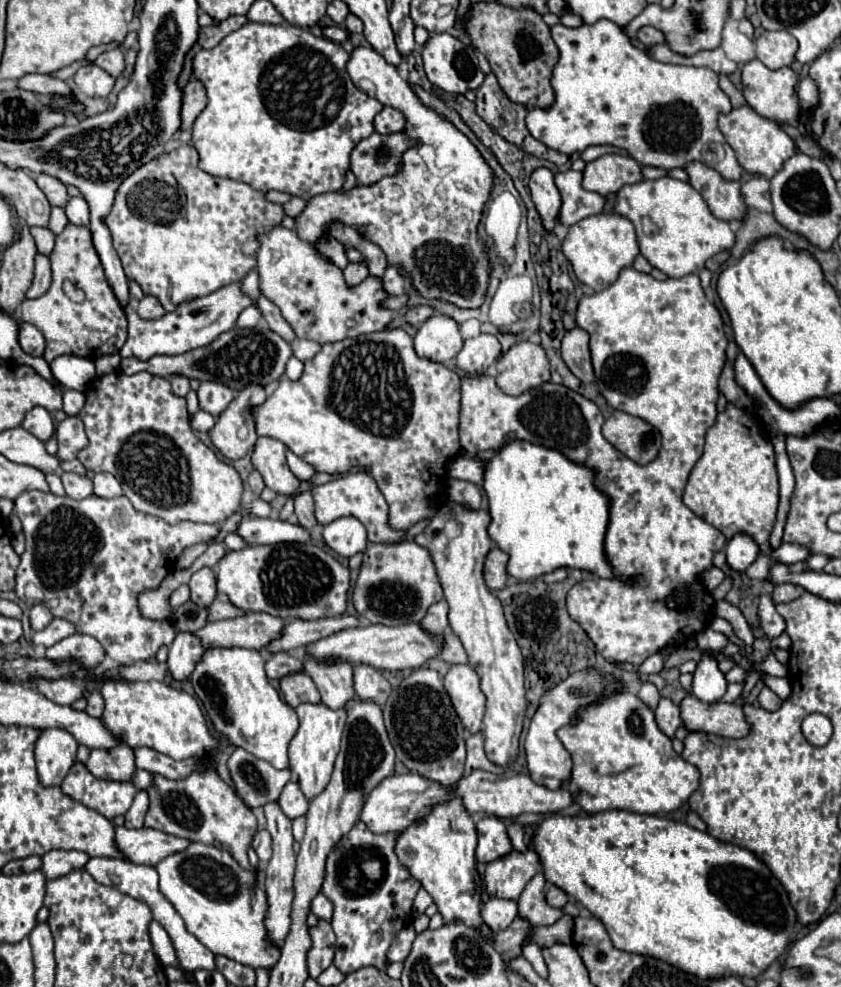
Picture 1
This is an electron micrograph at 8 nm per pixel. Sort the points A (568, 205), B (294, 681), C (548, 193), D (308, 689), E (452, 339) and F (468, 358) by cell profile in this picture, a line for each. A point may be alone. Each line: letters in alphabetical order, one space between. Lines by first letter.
A
B D
C
E
F

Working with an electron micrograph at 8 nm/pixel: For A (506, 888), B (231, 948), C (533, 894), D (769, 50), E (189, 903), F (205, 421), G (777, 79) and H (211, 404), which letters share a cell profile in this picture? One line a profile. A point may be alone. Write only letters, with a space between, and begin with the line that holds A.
A
B E
C
D
F
G
H

